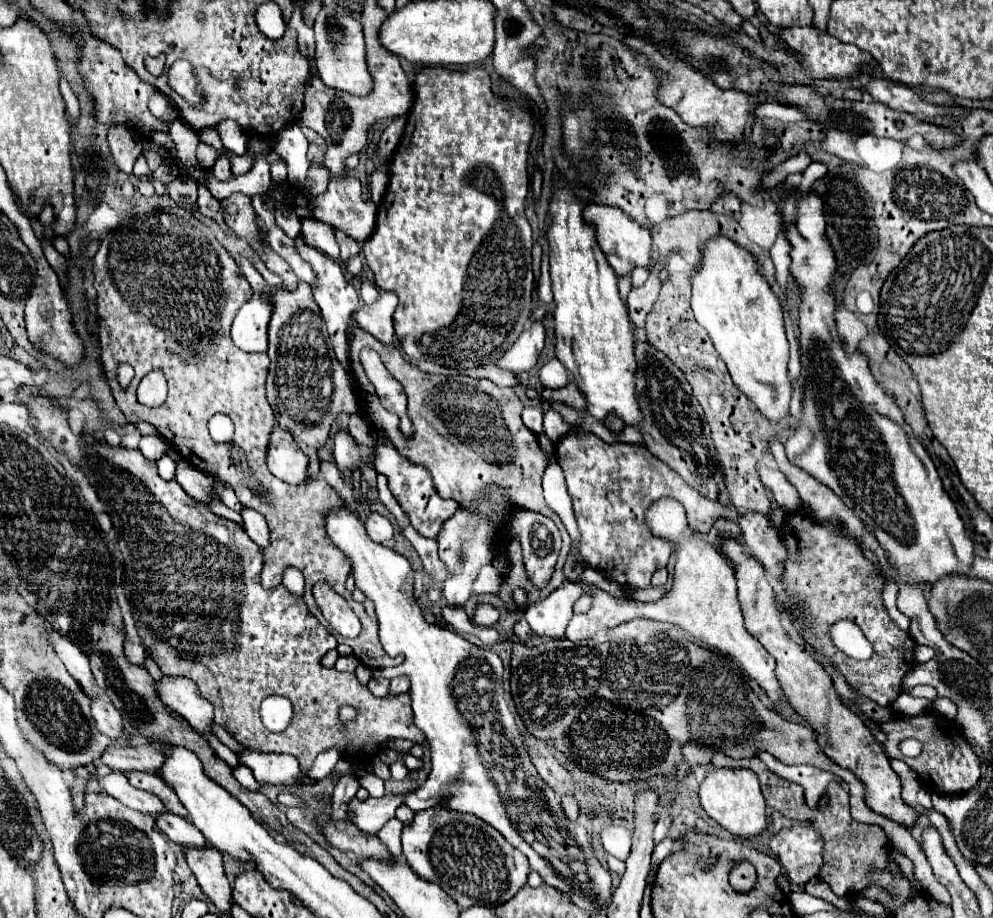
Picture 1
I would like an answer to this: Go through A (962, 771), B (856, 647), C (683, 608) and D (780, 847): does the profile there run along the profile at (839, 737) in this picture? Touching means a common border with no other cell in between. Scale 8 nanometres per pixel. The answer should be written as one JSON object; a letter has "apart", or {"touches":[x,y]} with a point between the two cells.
{"A":{"touches":[885,752]},"B":"apart","C":{"touches":[749,630]},"D":"apart"}

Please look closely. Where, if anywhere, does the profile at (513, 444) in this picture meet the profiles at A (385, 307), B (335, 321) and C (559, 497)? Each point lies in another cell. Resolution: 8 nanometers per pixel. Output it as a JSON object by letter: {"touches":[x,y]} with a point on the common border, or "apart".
{"A":{"touches":[370,333]},"B":{"touches":[349,347]},"C":{"touches":[552,509]}}

